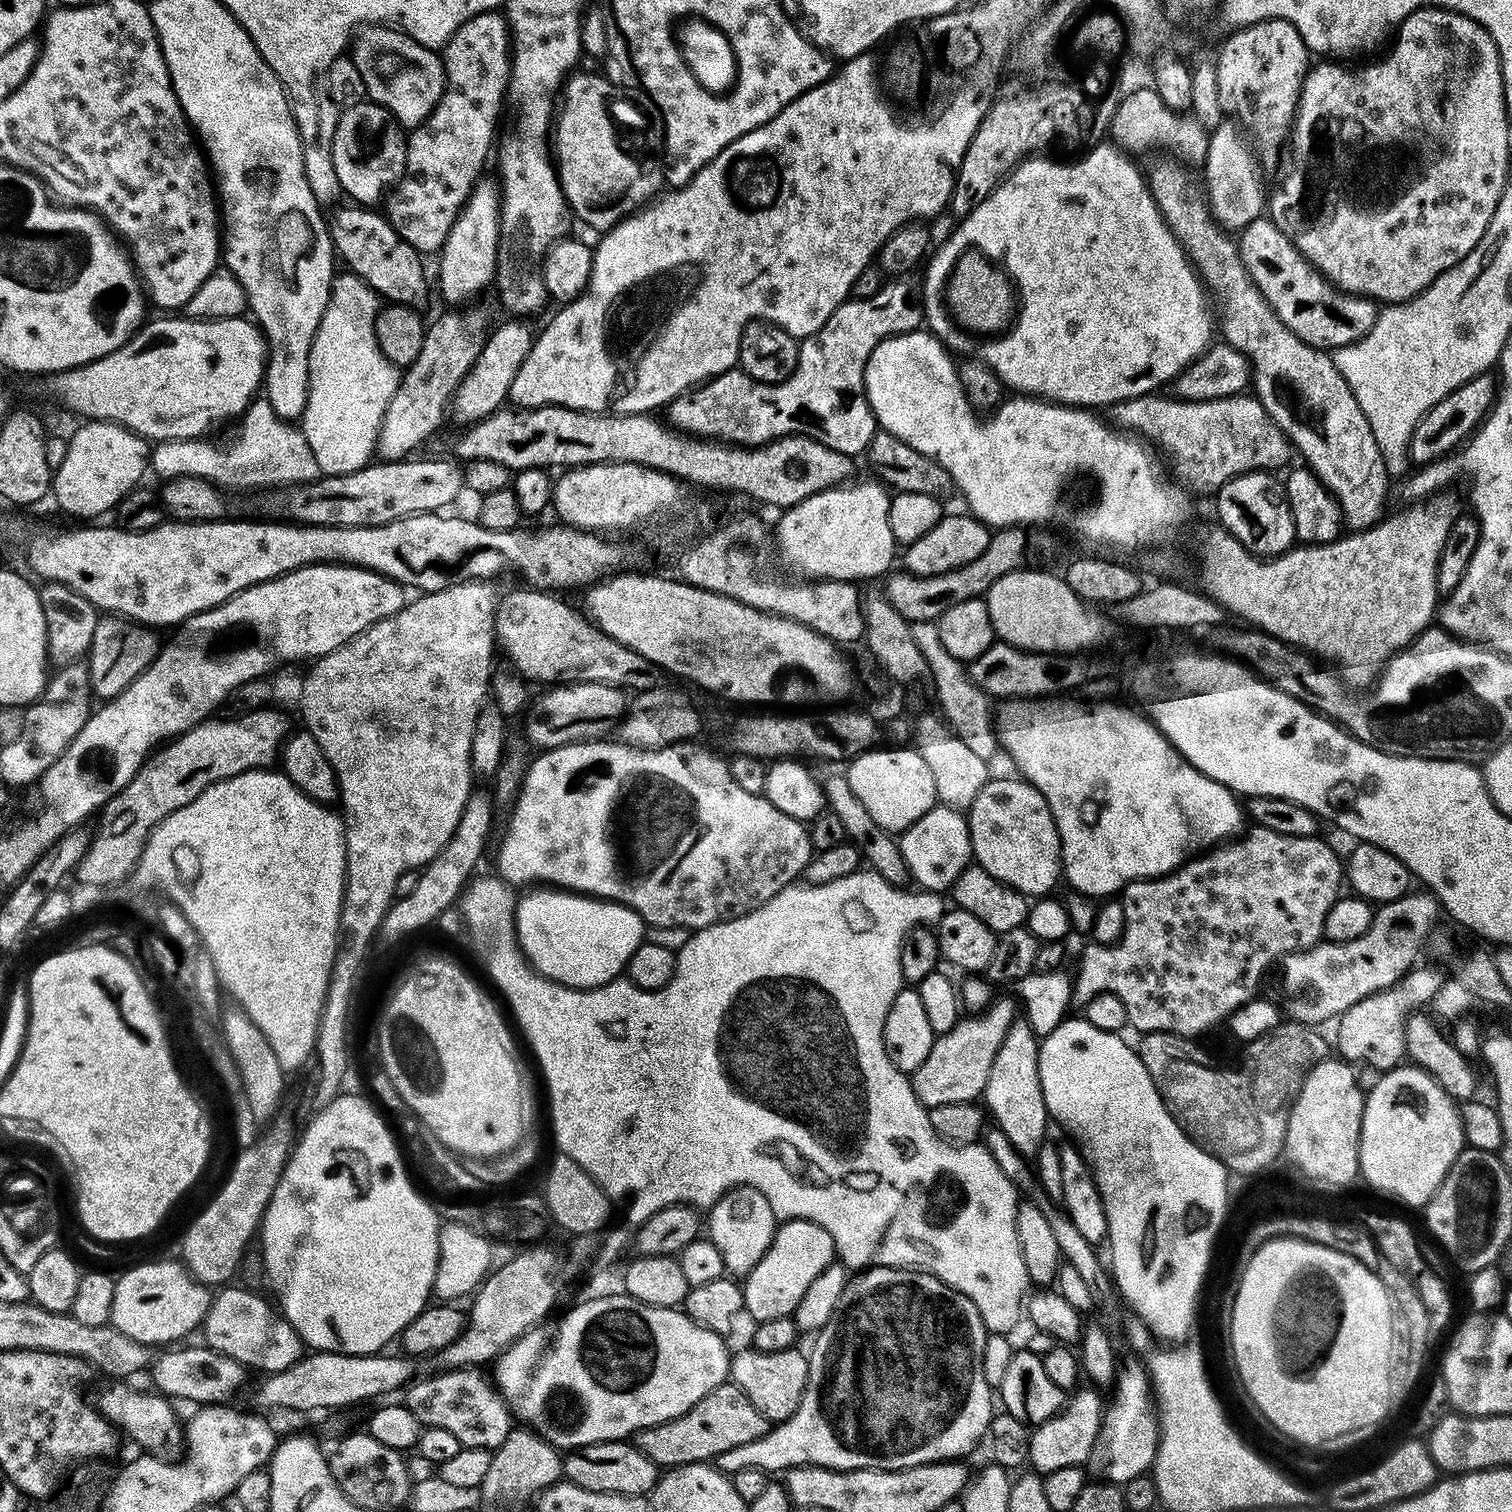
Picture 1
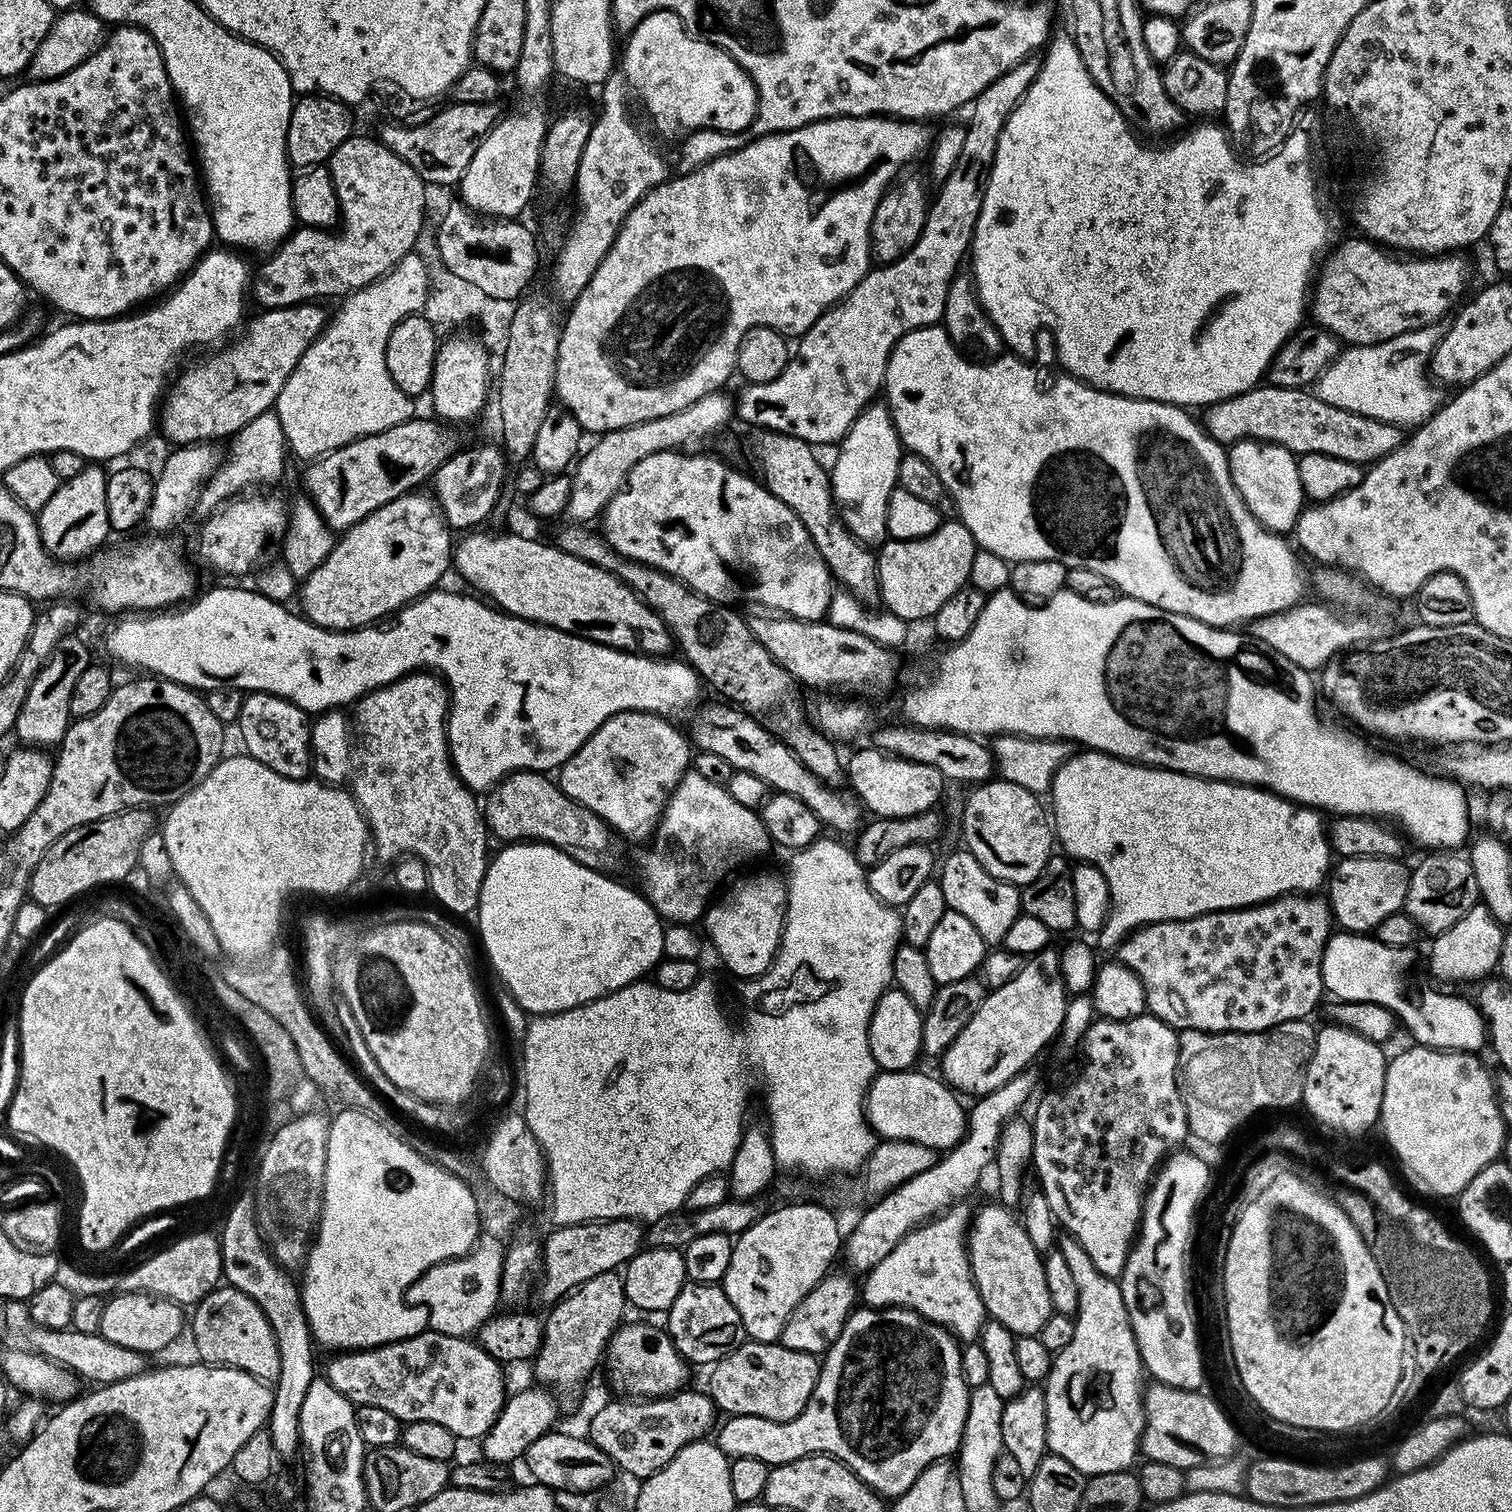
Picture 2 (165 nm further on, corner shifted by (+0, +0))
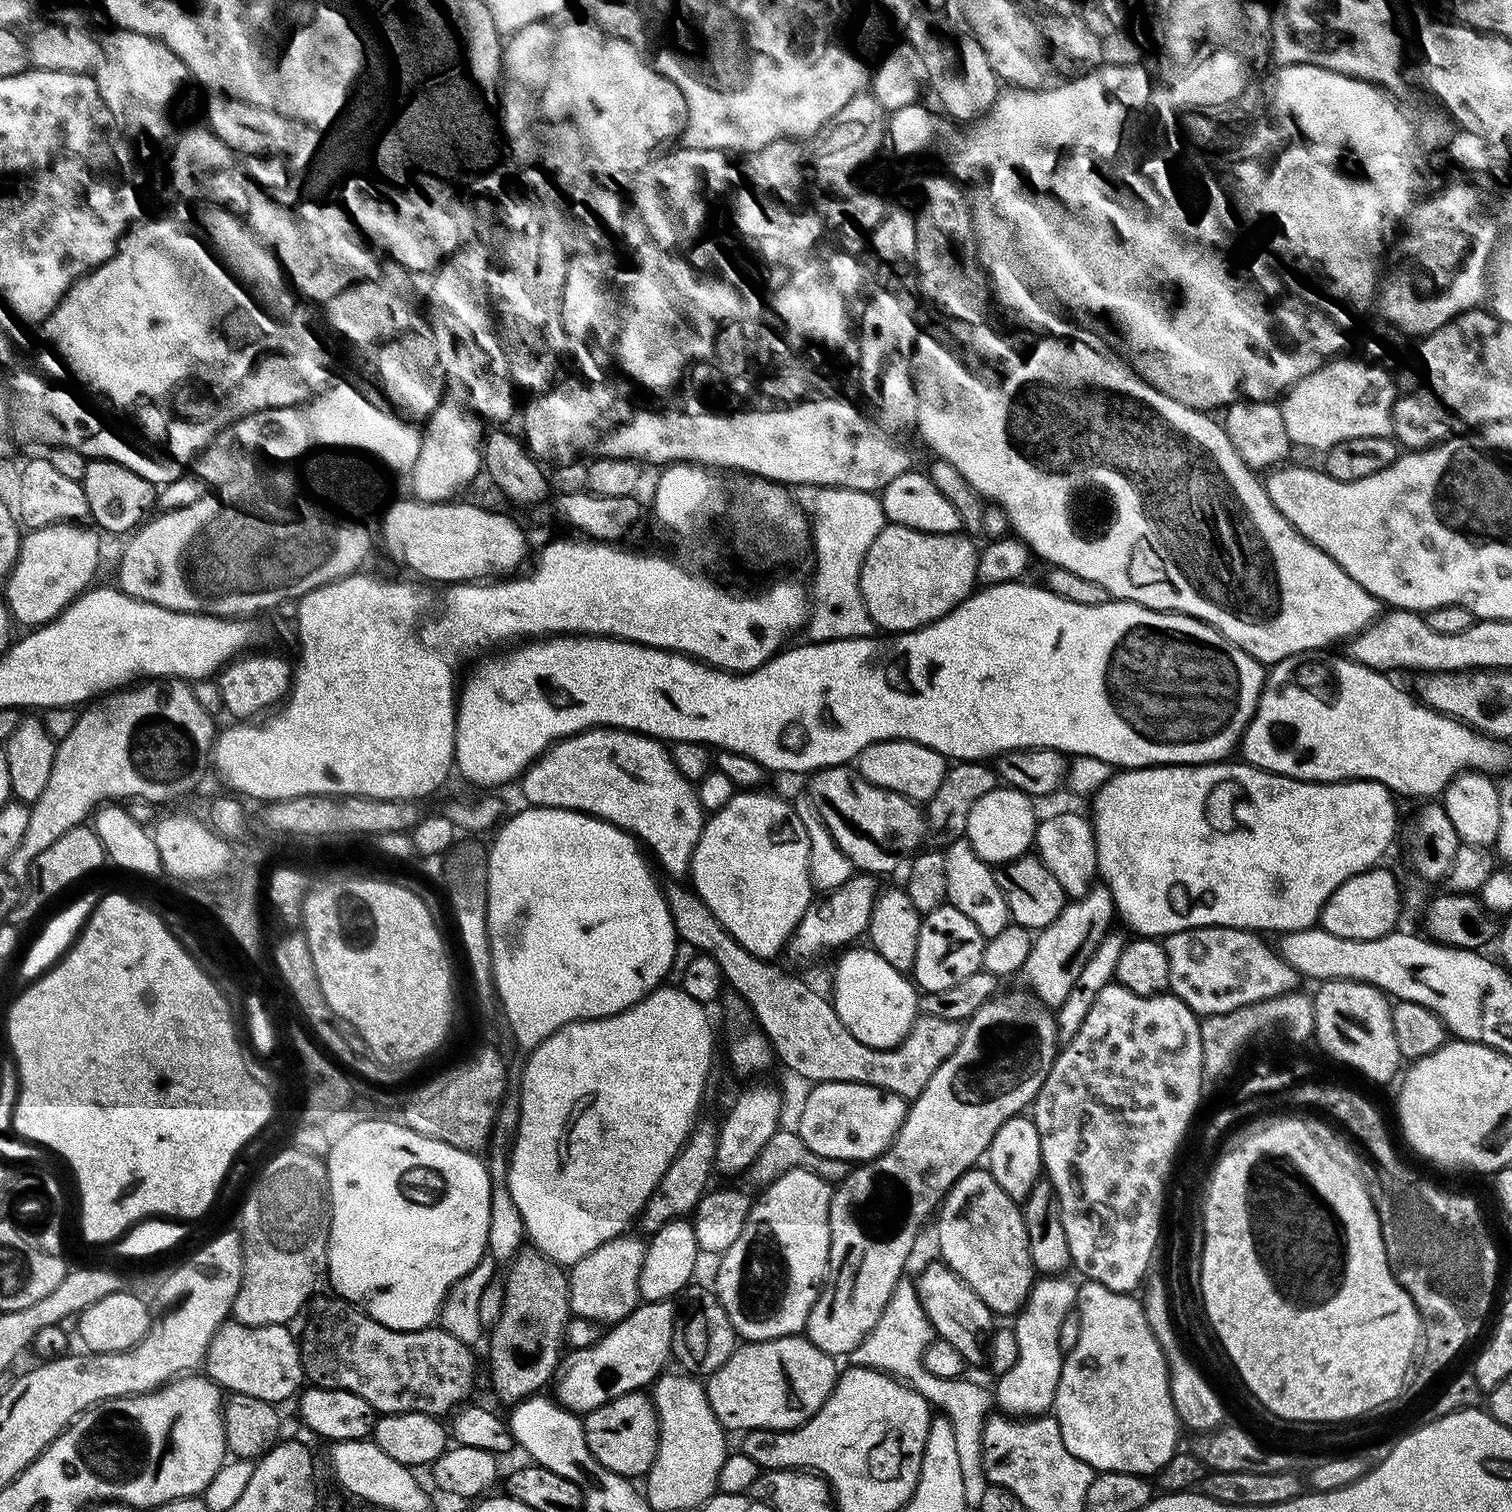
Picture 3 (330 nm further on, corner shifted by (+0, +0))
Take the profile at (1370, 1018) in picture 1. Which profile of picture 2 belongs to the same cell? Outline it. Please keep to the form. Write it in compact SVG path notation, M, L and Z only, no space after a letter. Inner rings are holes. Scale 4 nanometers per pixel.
M1477 902L1473 908L1466 910L1466 914L1462 914L1462 918L1458 918L1458 922L1454 922L1454 926L1450 926L1450 930L1441 932L1439 936L1431 941L1432 953L1429 954L1428 960L1426 959L1427 971L1433 977L1436 975L1440 980L1483 981L1497 971L1500 955L1502 954L1502 938L1504 933L1505 929L1494 918L1494 914L1490 914L1488 907L1482 902Z

